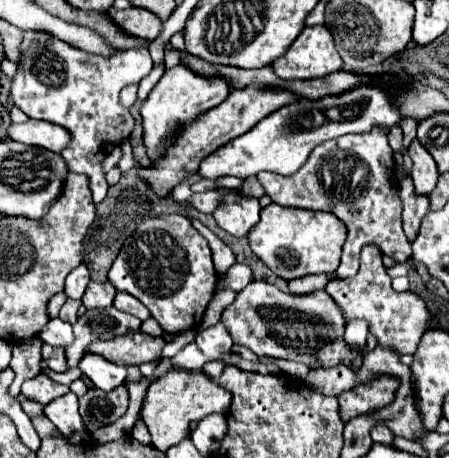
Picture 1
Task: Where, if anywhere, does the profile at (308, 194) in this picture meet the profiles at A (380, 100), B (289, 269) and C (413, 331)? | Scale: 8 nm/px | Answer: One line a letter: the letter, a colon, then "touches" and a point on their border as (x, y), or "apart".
A: touches (315, 148)
B: touches (321, 211)
C: touches (359, 257)

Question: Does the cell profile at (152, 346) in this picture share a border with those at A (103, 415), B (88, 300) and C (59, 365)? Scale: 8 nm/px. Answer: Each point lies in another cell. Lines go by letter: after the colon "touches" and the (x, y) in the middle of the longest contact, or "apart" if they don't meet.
A: apart
B: apart
C: apart

